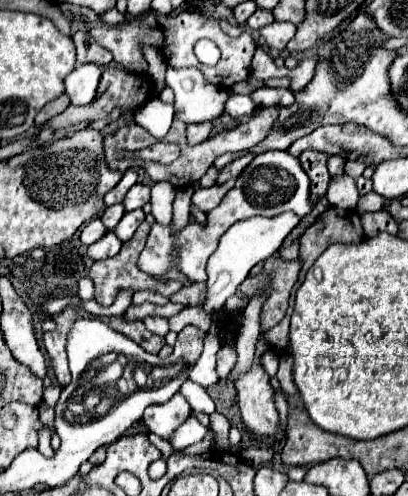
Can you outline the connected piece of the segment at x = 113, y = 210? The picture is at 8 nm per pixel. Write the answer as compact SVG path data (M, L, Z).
M113 204L113 206L105 208L105 212L101 214L101 222L105 224L107 230L115 230L115 226L119 224L119 220L121 220L123 214L125 214L123 204Z

